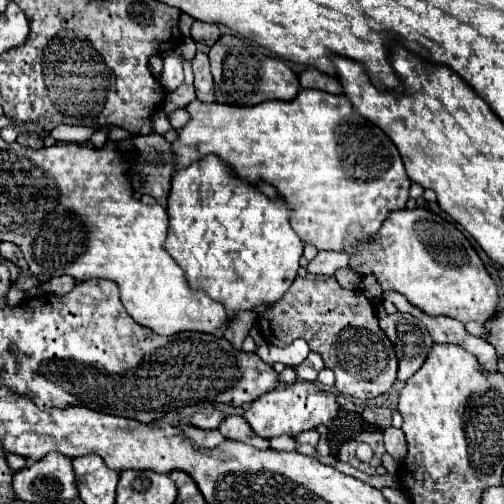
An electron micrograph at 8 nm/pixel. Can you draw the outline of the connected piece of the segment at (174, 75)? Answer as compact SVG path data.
M167 53L163 59L163 73L161 73L161 85L167 93L175 91L183 83L183 67L177 57L177 53Z

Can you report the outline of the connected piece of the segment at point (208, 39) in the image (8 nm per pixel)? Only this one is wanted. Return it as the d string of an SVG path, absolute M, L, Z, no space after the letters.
M195 21L193 27L191 27L191 37L193 37L197 43L203 43L203 45L211 47L211 45L221 37L221 31L219 31L217 25Z

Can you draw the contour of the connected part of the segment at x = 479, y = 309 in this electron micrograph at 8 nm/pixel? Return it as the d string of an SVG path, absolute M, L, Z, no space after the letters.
M421 207L415 209L401 209L393 211L385 221L383 227L365 241L349 241L349 237L343 243L343 251L349 255L349 269L357 275L375 275L381 283L383 291L397 291L407 301L411 301L415 307L425 311L427 315L445 315L453 317L461 323L477 321L487 323L493 315L499 313L499 291L487 269L483 267L477 251L471 247L467 237L455 227L455 223L427 211Z

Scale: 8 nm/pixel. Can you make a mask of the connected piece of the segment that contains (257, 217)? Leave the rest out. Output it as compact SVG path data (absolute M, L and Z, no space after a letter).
M215 155L175 171L169 193L169 231L163 243L165 251L185 271L185 279L193 289L205 291L211 299L221 303L229 317L239 311L251 311L257 305L273 305L279 301L297 277L299 257L303 255L303 241L291 229L289 207L281 199L271 201L253 185L241 181Z

